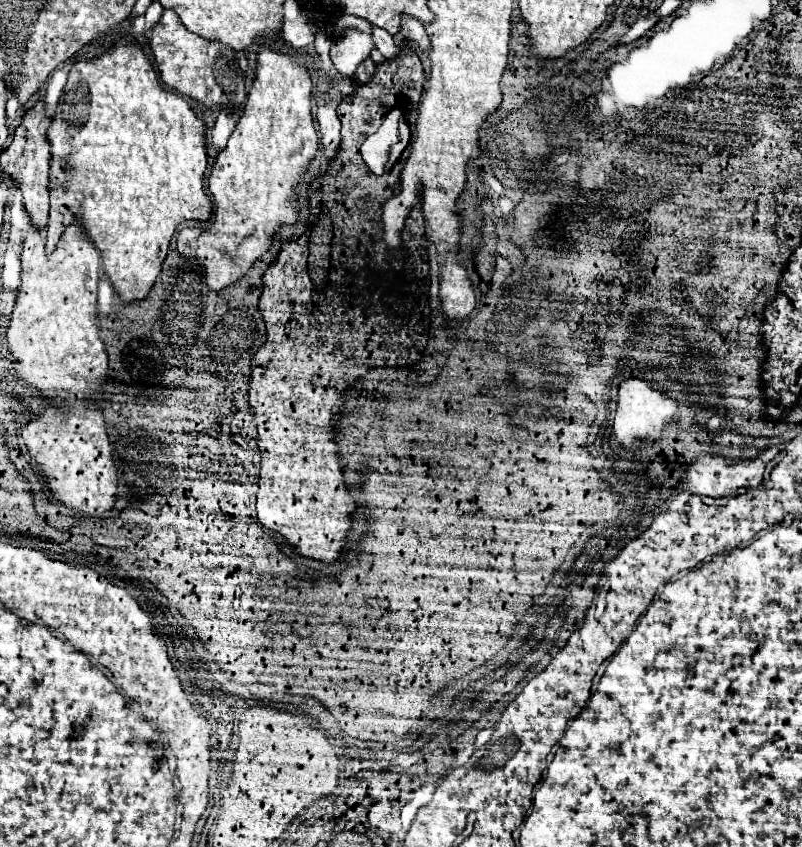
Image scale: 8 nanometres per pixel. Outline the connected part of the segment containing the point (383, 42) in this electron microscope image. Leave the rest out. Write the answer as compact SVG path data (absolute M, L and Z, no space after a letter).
M371 25L371 39L373 39L375 47L381 51L381 55L383 55L385 59L393 59L393 57L397 55L397 47L395 47L393 35L391 35L389 31Z

